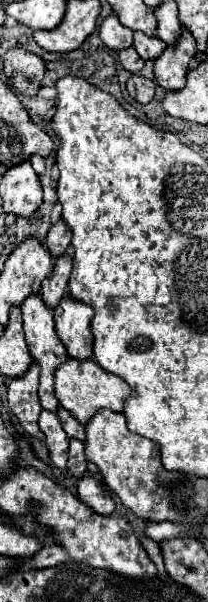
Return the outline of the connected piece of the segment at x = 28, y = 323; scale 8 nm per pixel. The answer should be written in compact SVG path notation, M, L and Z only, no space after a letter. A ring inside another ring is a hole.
M39 295L27 297L21 305L21 313L23 313L23 329L25 329L25 341L29 347L31 357L41 365L41 385L39 385L39 401L41 407L57 413L57 397L55 397L55 371L59 369L59 365L67 359L67 351L61 345L57 333L55 333L55 323L53 323L53 309L49 309L47 305L43 305L43 301L39 299ZM55 359L63 359L63 361L55 361Z

